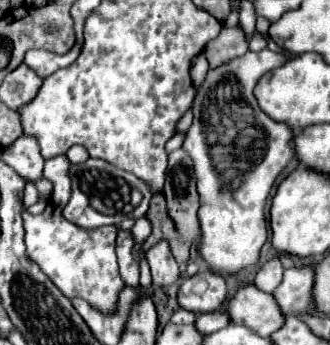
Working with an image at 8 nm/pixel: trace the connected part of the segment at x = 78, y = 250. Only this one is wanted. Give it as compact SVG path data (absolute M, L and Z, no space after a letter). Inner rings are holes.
M57 156L45 162L43 176L53 183L51 204L47 204L45 212L39 216L23 212L27 256L39 264L39 268L67 298L85 298L95 310L101 310L103 314L115 314L119 292L125 288L115 256L117 228L101 226L97 230L83 230L63 218L63 208L71 196L69 164L71 162L67 156Z

